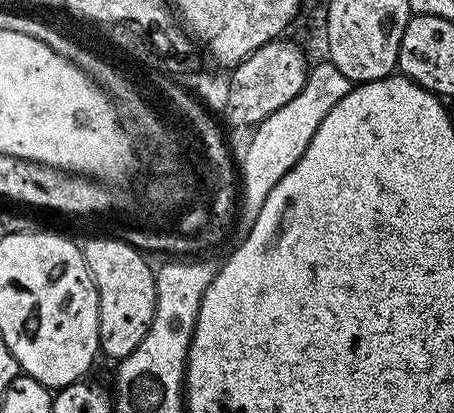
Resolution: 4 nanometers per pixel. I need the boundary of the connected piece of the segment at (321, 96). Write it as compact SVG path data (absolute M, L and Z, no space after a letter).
M322 59L315 69L313 66L307 72L300 95L296 95L296 99L288 99L280 111L272 111L272 115L268 115L268 119L251 132L254 134L246 145L246 154L240 157L240 225L243 230L250 230L252 223L256 223L256 215L260 215L260 207L264 207L264 199L268 199L272 187L292 171L308 143L312 143L312 135L316 135L320 123L324 123L324 115L328 115L328 111L332 111L332 107L336 107L351 88L348 75L328 59Z

